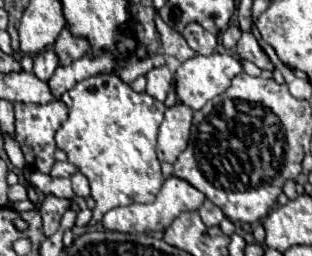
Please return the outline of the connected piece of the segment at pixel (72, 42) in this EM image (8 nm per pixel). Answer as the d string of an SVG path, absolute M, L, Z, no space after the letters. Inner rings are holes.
M69 26L63 28L63 32L59 34L57 42L53 44L55 52L59 54L59 64L71 64L71 60L77 60L79 56L85 56L87 52L91 52L91 44L87 38L75 36L71 34Z

